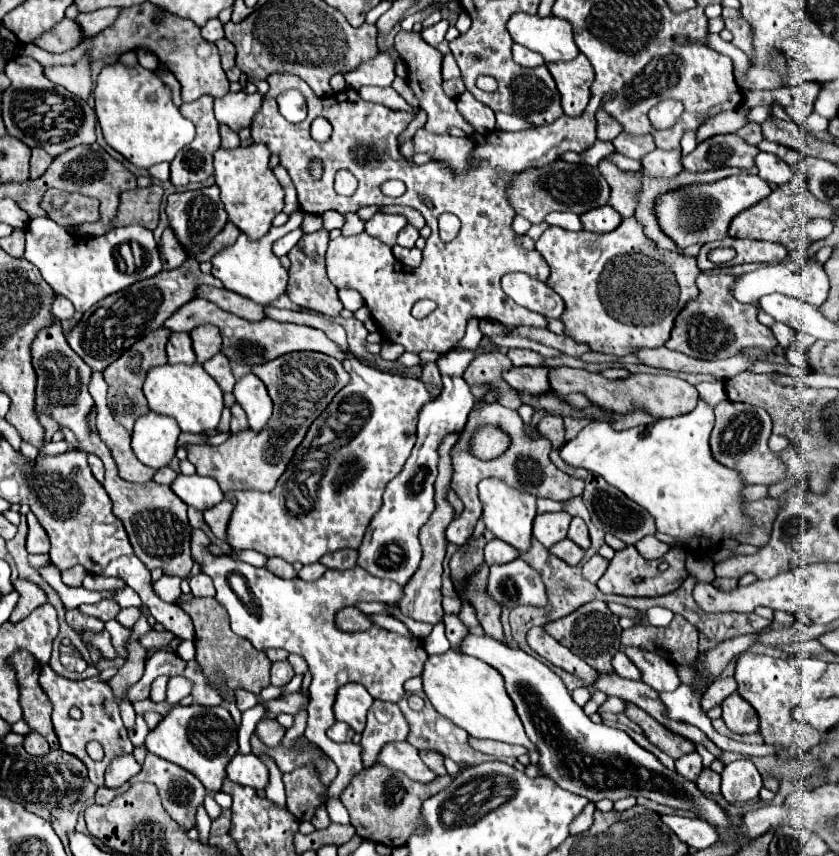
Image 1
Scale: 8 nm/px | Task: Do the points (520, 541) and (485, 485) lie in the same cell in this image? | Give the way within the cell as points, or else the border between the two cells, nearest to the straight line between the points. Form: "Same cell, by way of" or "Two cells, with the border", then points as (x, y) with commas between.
Same cell, by way of (524, 537)

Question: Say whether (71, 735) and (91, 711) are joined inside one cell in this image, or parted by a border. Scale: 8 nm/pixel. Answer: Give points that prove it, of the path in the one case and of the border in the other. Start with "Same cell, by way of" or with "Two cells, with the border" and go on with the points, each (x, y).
Same cell, by way of (86, 726)

